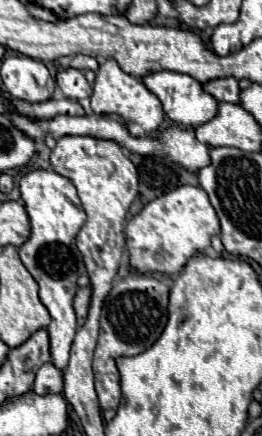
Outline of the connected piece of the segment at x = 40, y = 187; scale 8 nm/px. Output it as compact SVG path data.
M34 170L24 174L20 180L20 194L30 218L32 232L30 238L18 248L18 254L26 270L40 286L40 300L48 308L52 318L48 326L52 362L54 366L64 370L76 334L76 314L72 308L72 298L78 288L76 280L80 274L86 272L82 256L76 248L76 232L84 224L86 216L76 196L74 184L54 170Z

